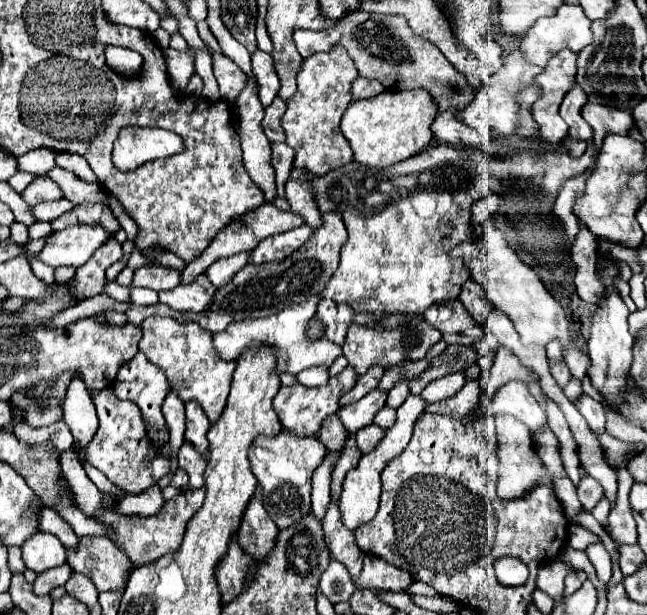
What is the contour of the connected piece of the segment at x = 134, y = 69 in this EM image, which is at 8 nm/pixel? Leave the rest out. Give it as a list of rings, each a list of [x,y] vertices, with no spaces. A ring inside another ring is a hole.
[[[110,47],[106,51],[106,63],[114,69],[116,73],[122,73],[126,77],[138,77],[142,71],[142,55],[130,49],[122,47]]]

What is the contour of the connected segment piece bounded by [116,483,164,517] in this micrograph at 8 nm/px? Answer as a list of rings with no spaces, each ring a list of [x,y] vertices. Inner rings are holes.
[[[152,485],[150,489],[144,491],[144,495],[128,495],[122,501],[118,501],[116,509],[124,515],[156,515],[162,509],[164,497],[162,497],[162,489],[156,485]]]

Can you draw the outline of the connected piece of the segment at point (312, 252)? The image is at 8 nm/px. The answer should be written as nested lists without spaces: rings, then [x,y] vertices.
[[[338,211],[324,213],[324,223],[320,229],[312,233],[308,243],[298,249],[294,255],[298,257],[288,257],[280,263],[264,263],[264,265],[246,265],[232,283],[226,287],[218,289],[214,295],[214,303],[208,313],[196,315],[196,313],[178,313],[170,311],[164,303],[150,305],[150,307],[140,307],[140,305],[130,305],[130,311],[126,313],[128,321],[134,325],[140,325],[146,317],[150,315],[162,315],[162,317],[174,317],[176,321],[196,321],[202,329],[210,333],[224,331],[228,323],[238,321],[238,319],[248,319],[248,317],[266,317],[272,313],[278,313],[280,309],[304,301],[308,295],[316,295],[324,289],[324,283],[328,283],[328,277],[336,271],[338,259],[340,259],[340,249],[346,243],[346,227],[342,221],[342,215]]]

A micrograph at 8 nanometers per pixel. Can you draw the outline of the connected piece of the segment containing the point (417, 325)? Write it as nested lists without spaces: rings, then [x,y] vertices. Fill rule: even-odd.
[[[414,313],[414,315],[406,315],[406,319],[396,329],[384,329],[382,325],[366,325],[366,327],[352,325],[342,345],[342,355],[348,359],[348,363],[356,369],[358,375],[364,375],[372,365],[380,365],[388,369],[406,359],[410,361],[422,359],[426,351],[440,339],[442,339],[442,333],[436,331],[432,325],[428,325],[422,315]]]

